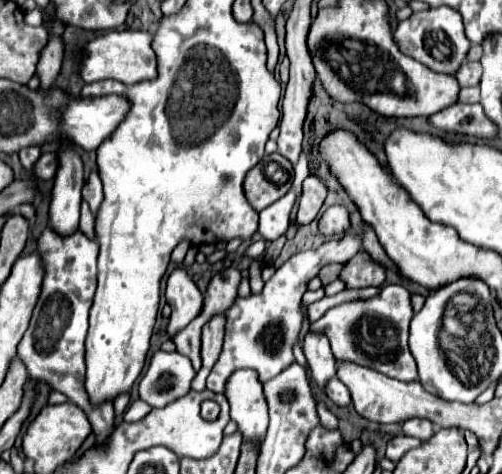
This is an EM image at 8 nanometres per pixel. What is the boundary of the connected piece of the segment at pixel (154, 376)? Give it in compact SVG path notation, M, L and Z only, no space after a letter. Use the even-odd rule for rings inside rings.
M155 352L151 368L139 382L139 398L153 408L163 408L167 402L187 394L195 378L191 360L179 352Z

